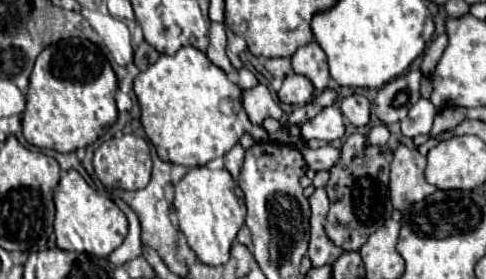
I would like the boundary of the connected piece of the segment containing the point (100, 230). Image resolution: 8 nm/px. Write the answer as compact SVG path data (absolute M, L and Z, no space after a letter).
M65 170L65 172L61 172L61 180L59 180L57 188L55 188L53 200L55 208L57 208L53 229L56 236L56 245L60 249L83 252L90 256L109 256L125 240L125 236L127 236L127 218L125 218L125 214L115 206L115 202L111 202L109 198L101 196L99 192L95 192L83 180L83 176L77 170Z

